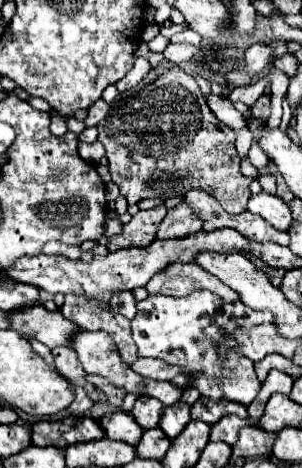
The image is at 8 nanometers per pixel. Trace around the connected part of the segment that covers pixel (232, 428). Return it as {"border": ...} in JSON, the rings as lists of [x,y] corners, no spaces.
{"border":[[[230,414],[230,416],[224,416],[222,420],[218,420],[214,426],[212,426],[212,432],[210,432],[210,440],[222,440],[230,446],[234,446],[238,442],[238,430],[252,424],[248,418],[240,418],[236,414]]]}

